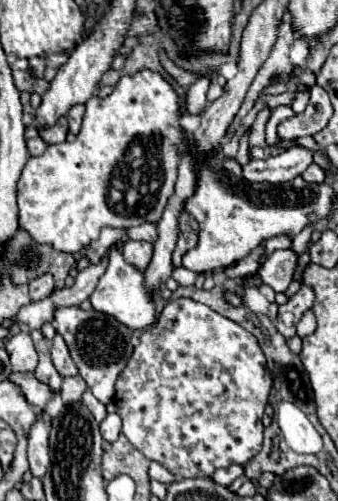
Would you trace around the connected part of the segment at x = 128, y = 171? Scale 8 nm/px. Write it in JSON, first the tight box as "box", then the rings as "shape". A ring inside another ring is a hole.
{"box":[18,70,182,254],"shape":[[[140,70],[134,76],[122,76],[114,92],[106,98],[92,96],[86,102],[86,114],[78,138],[74,142],[52,144],[42,156],[26,162],[18,180],[20,228],[26,230],[38,244],[50,244],[58,252],[74,254],[94,242],[104,226],[130,228],[144,222],[158,222],[176,182],[176,166],[180,160],[178,144],[182,142],[178,114],[180,102],[176,92],[168,80],[150,70]],[[120,182],[122,202],[118,192],[114,192]]]}

